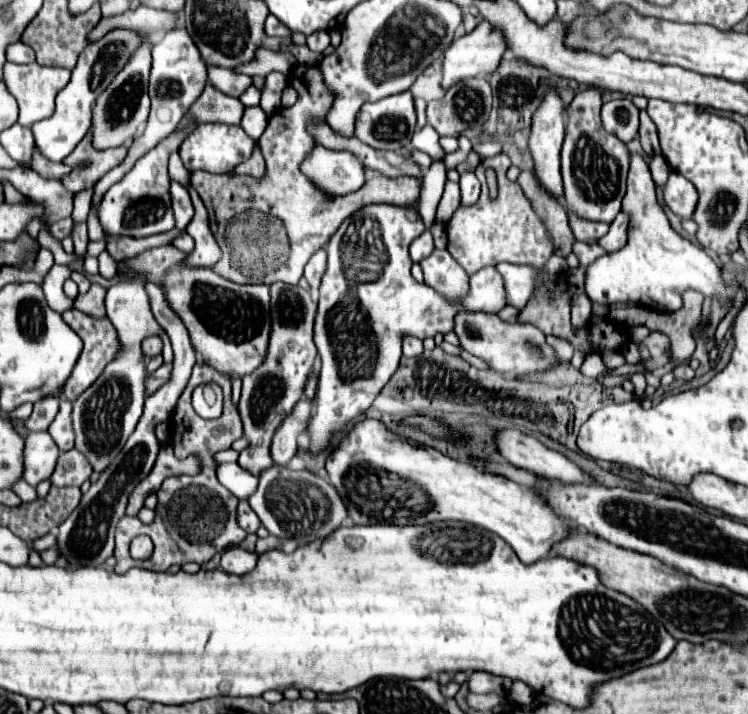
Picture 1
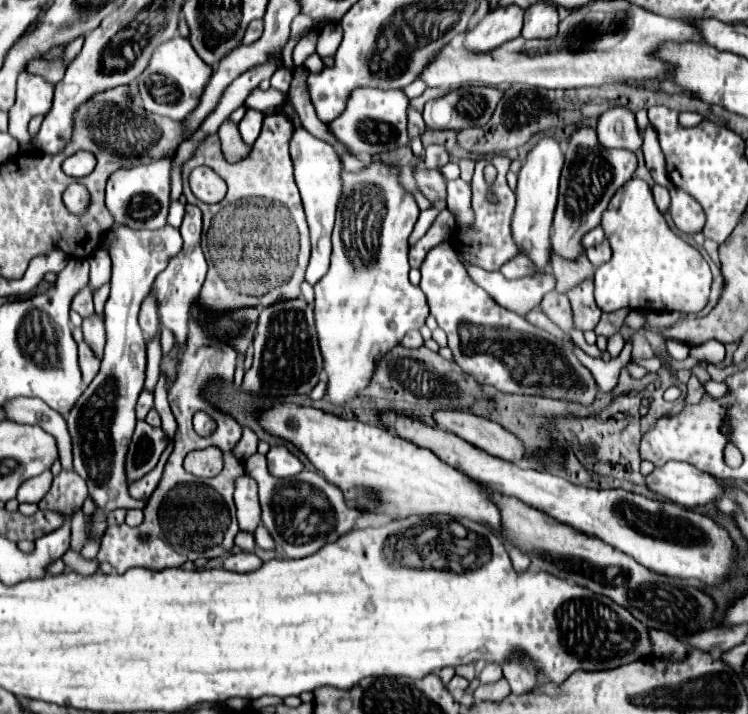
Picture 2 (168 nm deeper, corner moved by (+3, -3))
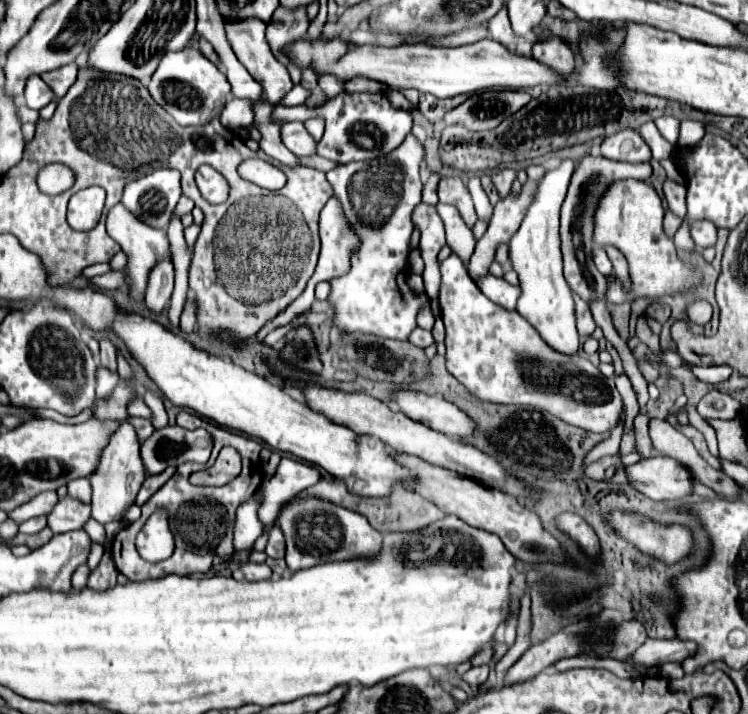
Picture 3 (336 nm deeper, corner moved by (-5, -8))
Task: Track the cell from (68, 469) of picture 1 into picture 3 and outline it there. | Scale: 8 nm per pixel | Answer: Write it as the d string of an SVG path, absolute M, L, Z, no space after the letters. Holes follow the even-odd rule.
M66 496L64 500L58 500L56 508L48 514L48 528L54 534L70 532L82 528L88 518L90 518L90 506Z

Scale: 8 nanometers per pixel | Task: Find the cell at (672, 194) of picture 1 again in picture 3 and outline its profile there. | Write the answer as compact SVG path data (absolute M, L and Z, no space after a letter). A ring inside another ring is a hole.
M700 220L692 224L692 238L698 248L708 248L716 244L716 226L712 222Z

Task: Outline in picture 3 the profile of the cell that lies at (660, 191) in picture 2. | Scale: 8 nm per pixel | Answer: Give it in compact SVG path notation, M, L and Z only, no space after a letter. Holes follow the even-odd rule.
M668 210L666 216L664 216L664 232L666 232L666 236L668 236L668 238L674 238L676 230L680 228L680 224L682 224L682 220Z

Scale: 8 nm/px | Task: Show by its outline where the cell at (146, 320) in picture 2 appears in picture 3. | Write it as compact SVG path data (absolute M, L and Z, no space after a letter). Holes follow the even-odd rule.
M170 258L164 262L158 262L148 274L148 288L146 288L146 306L160 314L166 310L166 304L174 290L174 264Z

